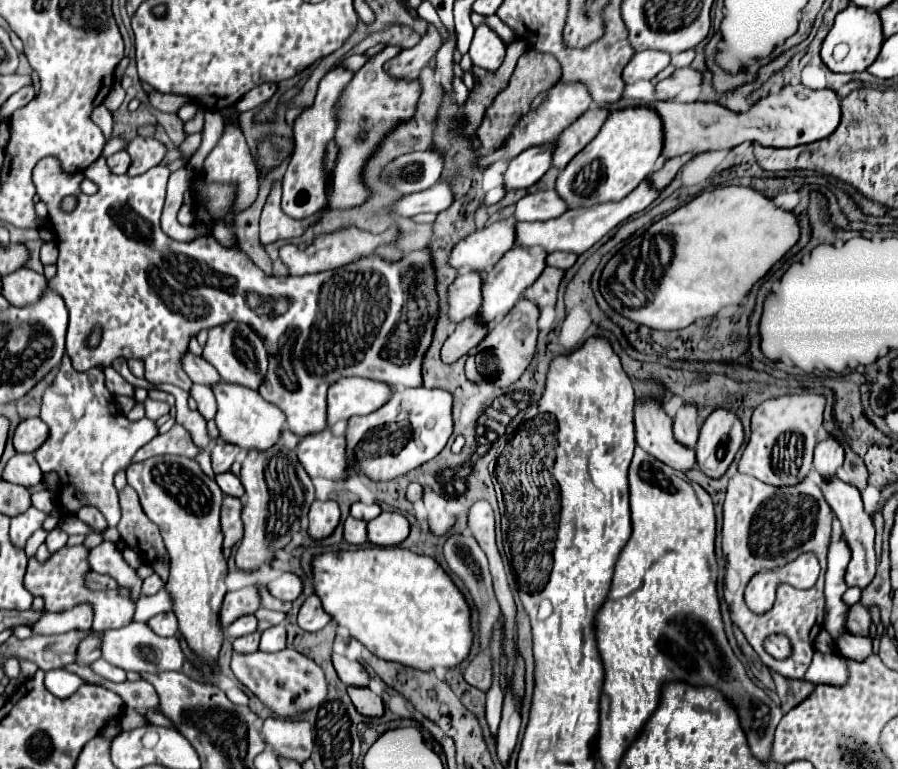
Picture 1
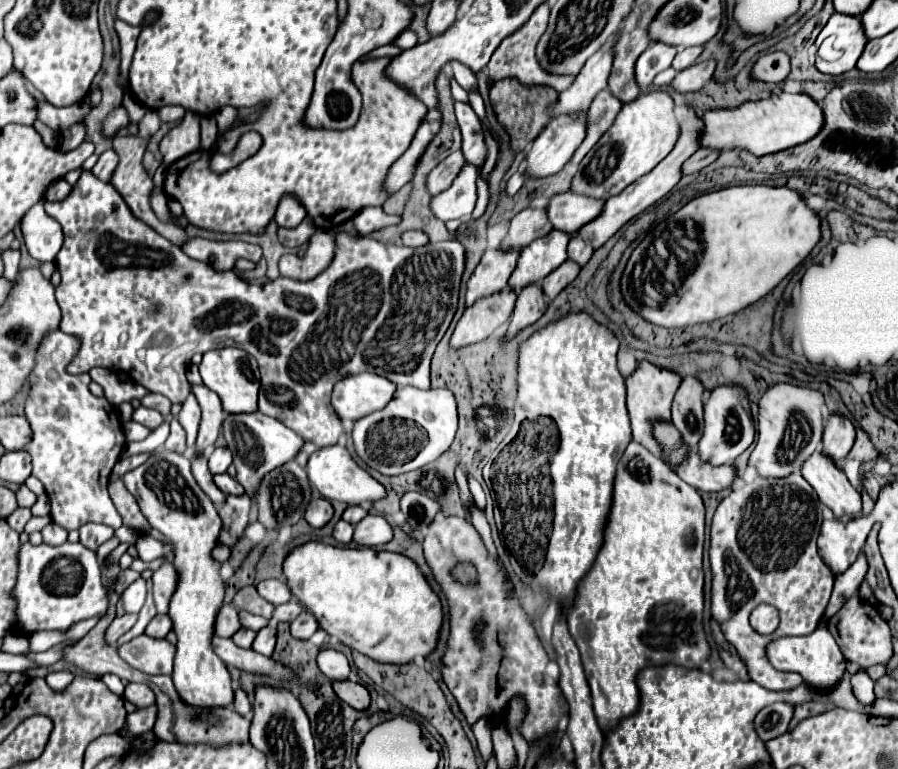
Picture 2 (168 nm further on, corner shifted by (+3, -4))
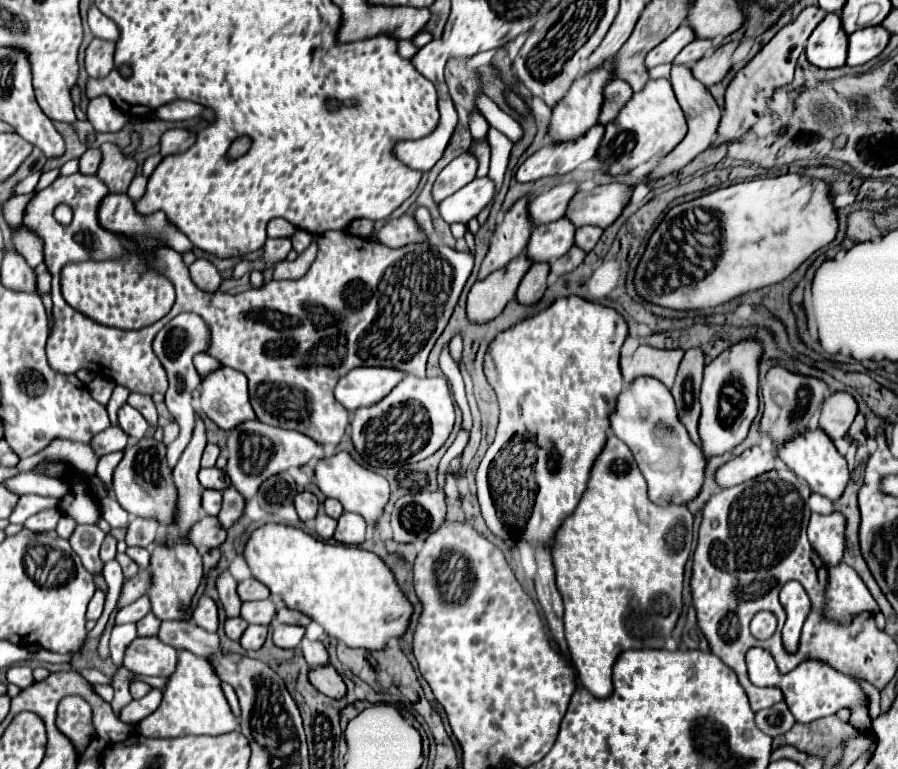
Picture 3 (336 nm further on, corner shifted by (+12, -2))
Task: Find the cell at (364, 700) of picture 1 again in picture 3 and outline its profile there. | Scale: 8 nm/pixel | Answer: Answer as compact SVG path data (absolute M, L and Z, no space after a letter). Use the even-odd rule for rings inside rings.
M331 665L311 669L309 681L311 681L323 695L327 695L327 697L331 697L331 699L343 699L343 697L347 695L347 687L345 687L343 679L339 677L339 673L335 671L335 667L331 667Z

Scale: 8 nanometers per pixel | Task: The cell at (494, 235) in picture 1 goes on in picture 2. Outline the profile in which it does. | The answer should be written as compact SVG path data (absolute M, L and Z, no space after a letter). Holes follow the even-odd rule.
M546 207L540 209L524 209L520 211L508 229L508 235L502 241L502 249L514 249L514 247L526 247L534 239L548 235L554 227L550 219L546 219Z

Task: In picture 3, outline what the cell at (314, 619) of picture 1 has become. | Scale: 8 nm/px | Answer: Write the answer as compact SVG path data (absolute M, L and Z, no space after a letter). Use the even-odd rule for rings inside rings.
M277 623L273 627L273 643L277 647L283 647L283 649L293 649L301 643L305 635L305 627L299 627L299 625L281 625Z

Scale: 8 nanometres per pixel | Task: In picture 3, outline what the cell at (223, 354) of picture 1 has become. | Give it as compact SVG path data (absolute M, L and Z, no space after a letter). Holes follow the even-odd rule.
M229 367L209 373L201 381L201 411L225 431L247 419L255 419L247 393L247 377Z

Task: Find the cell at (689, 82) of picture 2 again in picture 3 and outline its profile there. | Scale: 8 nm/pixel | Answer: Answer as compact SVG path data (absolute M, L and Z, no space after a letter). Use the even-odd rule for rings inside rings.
M737 41L721 45L715 51L705 53L705 57L701 57L701 61L697 61L691 67L693 77L697 77L697 81L701 81L705 87L711 87L711 85L719 83L727 75L729 67L731 67L729 57L735 51L735 47L737 47Z

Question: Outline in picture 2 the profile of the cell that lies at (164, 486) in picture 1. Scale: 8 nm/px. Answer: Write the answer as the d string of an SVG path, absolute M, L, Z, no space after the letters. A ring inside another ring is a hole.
M158 449L140 467L128 471L122 481L138 501L138 507L148 523L174 545L174 567L178 571L178 587L170 601L170 619L178 635L178 651L172 673L174 687L186 705L232 707L234 691L230 687L230 673L210 647L214 619L224 599L224 581L220 577L222 565L210 557L222 527L218 513L214 511L214 503L210 503L206 493L194 481L190 459L166 449Z

